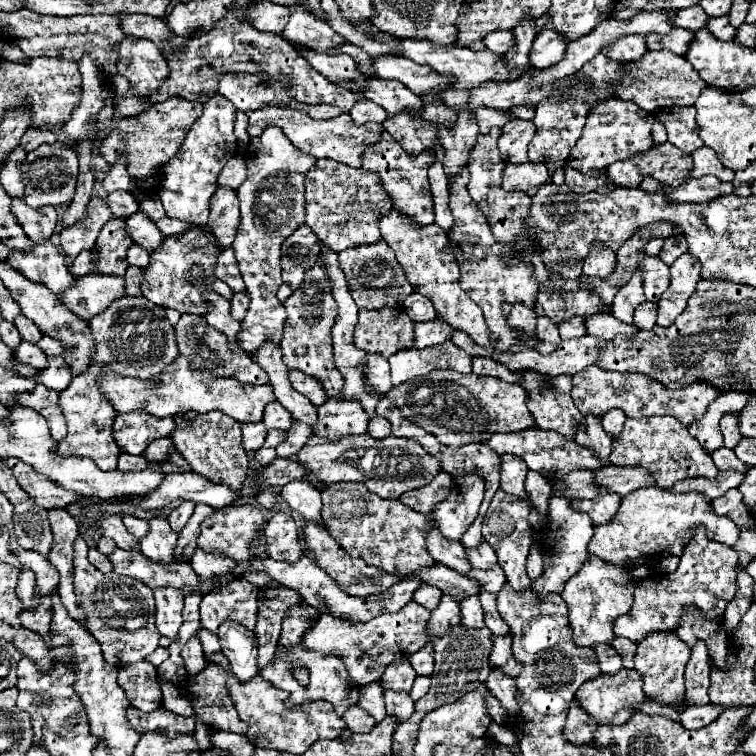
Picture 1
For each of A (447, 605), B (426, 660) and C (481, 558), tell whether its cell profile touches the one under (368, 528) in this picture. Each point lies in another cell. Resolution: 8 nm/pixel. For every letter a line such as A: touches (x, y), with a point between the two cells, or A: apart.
A: apart
B: apart
C: apart

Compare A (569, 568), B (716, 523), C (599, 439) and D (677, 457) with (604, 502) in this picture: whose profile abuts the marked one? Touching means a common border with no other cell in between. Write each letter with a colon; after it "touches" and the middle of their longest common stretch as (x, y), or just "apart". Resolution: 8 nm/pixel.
A: touches (582, 512)
B: touches (612, 517)
C: apart
D: apart

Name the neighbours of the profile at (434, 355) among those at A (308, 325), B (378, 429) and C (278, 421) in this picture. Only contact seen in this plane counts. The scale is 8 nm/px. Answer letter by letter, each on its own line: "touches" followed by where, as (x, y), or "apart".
A: apart
B: apart
C: apart

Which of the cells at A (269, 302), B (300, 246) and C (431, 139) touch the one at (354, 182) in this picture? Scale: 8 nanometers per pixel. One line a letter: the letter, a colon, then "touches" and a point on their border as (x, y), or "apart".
A: touches (302, 191)
B: touches (313, 233)
C: apart

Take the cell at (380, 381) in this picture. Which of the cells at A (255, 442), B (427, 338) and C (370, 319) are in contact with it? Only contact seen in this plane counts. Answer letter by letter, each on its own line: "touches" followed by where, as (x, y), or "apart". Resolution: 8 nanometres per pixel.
A: apart
B: apart
C: touches (377, 354)

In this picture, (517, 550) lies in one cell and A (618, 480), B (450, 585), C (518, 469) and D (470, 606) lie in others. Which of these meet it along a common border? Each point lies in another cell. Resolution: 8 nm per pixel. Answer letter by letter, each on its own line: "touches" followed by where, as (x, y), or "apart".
A: apart
B: apart
C: touches (513, 495)
D: apart

